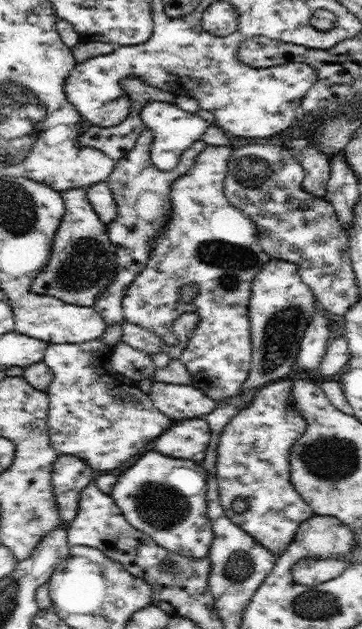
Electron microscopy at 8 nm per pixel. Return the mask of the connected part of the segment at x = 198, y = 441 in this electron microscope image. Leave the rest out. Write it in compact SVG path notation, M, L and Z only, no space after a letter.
M204 417L172 420L170 428L156 440L154 450L175 459L202 465L211 441L211 430Z

